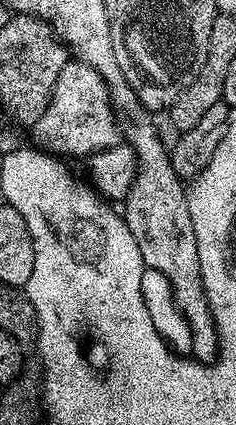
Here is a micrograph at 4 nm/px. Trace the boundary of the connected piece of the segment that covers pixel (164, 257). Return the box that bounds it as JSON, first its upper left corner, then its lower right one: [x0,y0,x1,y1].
[121,123,219,363]

